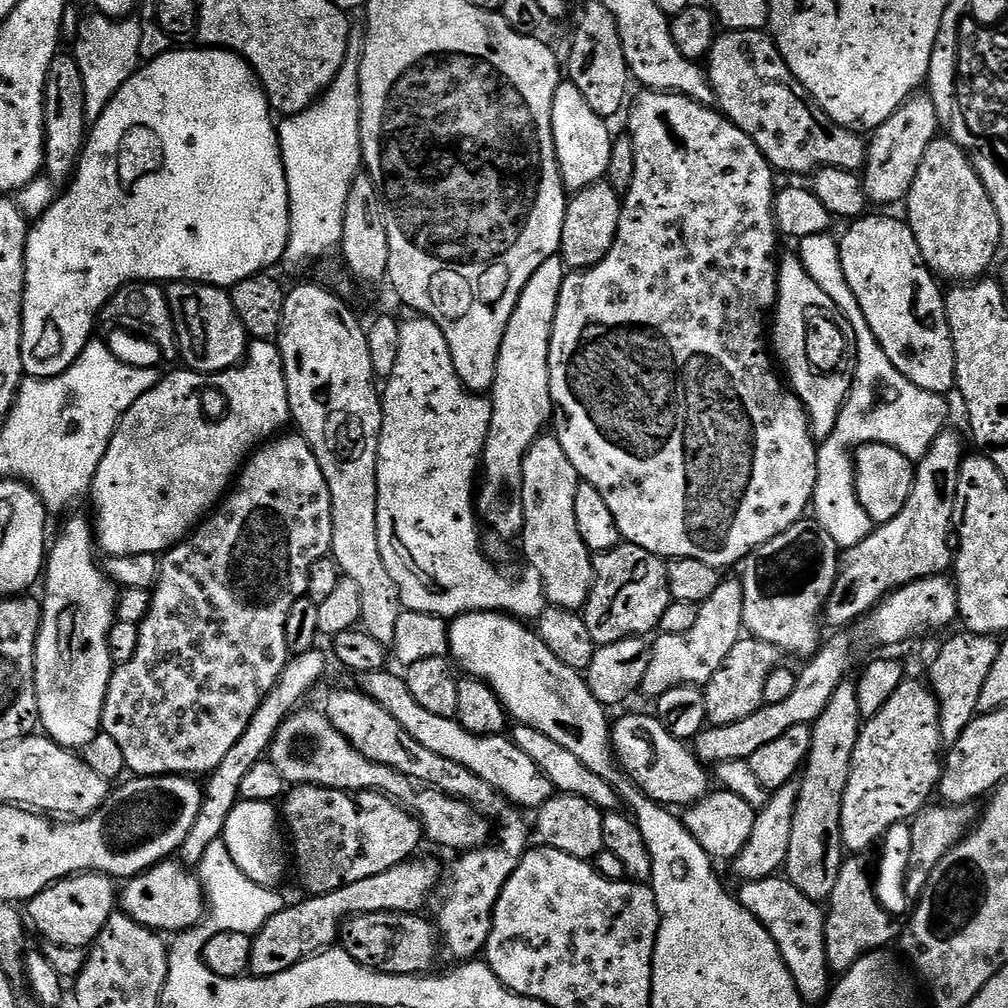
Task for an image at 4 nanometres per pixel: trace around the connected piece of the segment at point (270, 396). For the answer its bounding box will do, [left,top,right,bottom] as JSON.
[90,339,292,557]

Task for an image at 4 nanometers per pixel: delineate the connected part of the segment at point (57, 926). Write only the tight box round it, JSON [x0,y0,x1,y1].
[27,872,118,948]

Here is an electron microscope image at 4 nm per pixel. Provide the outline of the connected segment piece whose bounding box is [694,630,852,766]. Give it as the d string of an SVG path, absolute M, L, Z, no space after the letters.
M836 630L832 637L823 641L822 647L815 656L807 661L804 669L799 669L796 685L790 694L790 698L773 704L761 704L750 718L742 718L742 722L734 722L726 726L708 726L699 732L694 738L694 751L698 759L704 761L705 765L715 766L730 760L746 760L754 755L774 738L784 734L793 726L803 724L811 726L826 710L826 702L834 698L834 690L838 690L845 683L848 672L848 663L852 660L852 636L851 631Z

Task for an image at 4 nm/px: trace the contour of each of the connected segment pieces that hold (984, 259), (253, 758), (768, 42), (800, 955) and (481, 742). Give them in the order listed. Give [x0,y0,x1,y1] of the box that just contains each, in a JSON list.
[[906,138,1002,282],[178,647,329,869],[706,31,868,174],[738,874,830,1006],[362,667,554,810]]

